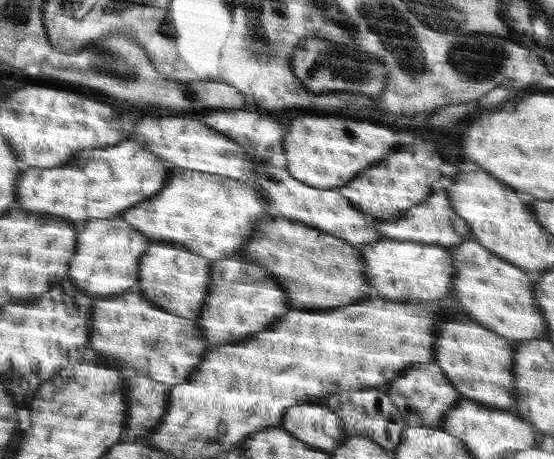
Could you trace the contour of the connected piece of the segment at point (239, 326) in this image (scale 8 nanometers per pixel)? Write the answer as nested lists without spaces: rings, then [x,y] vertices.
[[[240,257],[213,260],[210,282],[210,296],[204,300],[204,309],[196,321],[202,329],[202,336],[212,347],[250,339],[256,333],[272,328],[280,317],[284,317],[284,313],[292,310],[287,293],[281,289],[271,271]]]

